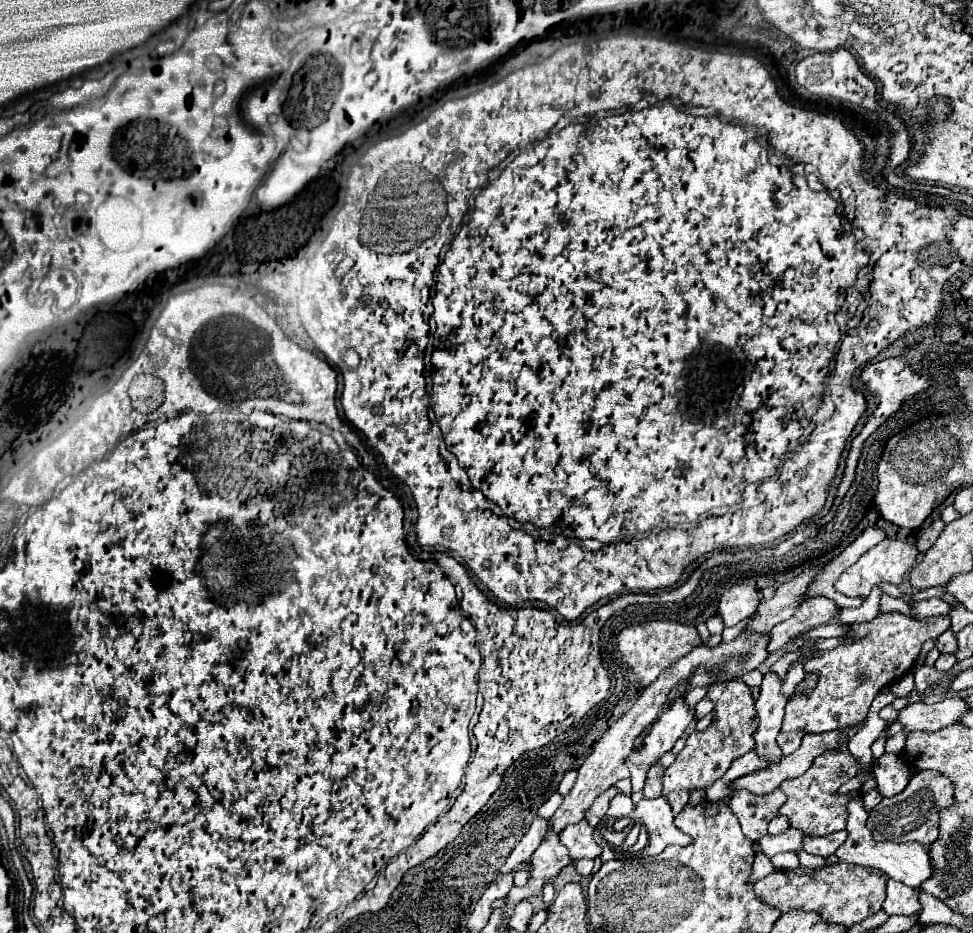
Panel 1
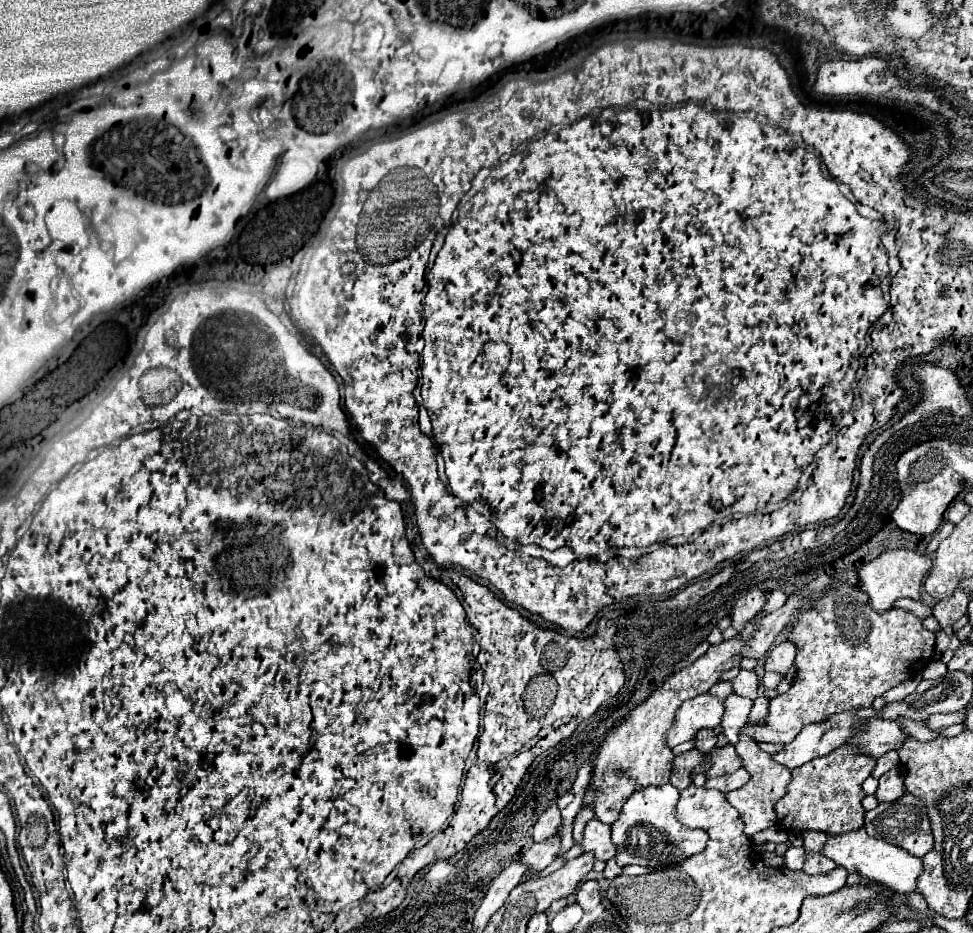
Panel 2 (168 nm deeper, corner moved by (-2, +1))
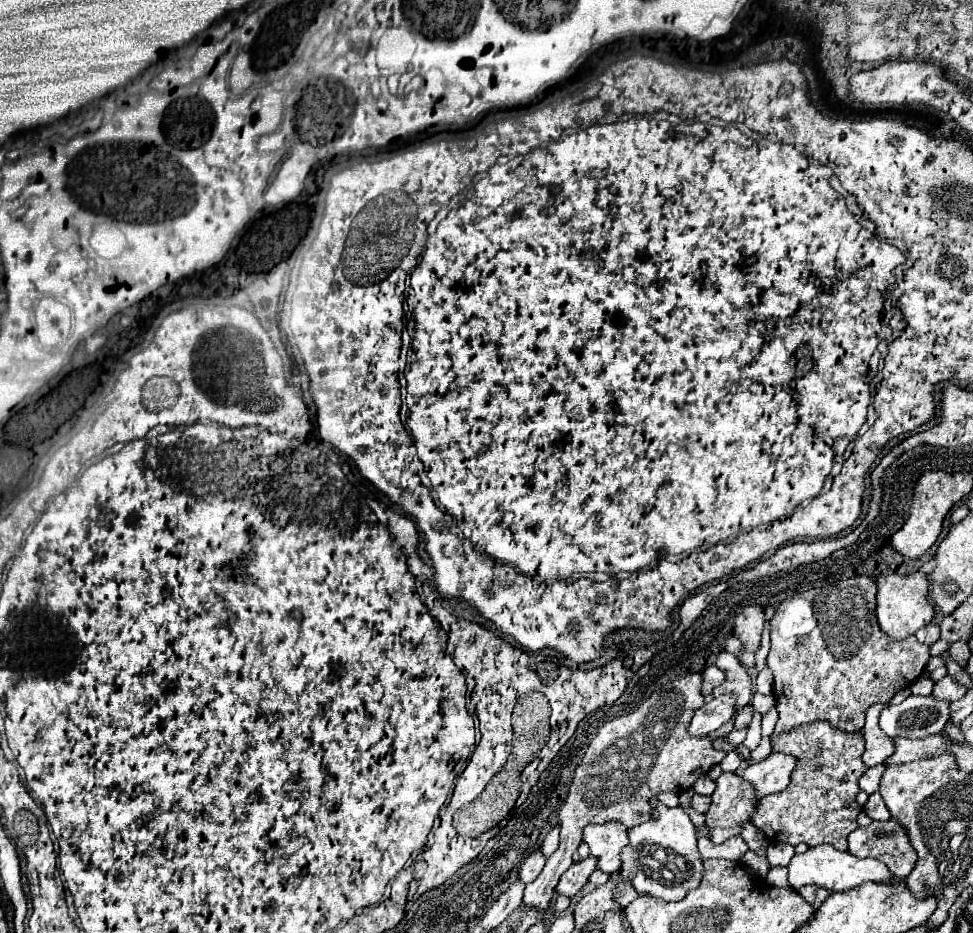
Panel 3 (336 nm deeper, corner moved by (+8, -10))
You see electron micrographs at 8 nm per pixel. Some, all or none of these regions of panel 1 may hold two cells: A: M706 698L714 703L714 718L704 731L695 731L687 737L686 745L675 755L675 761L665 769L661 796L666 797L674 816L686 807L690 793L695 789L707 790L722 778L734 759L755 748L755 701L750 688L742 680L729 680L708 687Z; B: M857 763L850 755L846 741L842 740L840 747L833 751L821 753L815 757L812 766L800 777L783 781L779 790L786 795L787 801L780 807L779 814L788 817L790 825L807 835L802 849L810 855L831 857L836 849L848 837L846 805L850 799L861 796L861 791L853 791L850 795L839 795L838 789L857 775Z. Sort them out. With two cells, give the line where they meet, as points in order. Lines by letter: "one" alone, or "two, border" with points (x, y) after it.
A: one
B: two, border (846, 828), (844, 827), (827, 834), (807, 836)

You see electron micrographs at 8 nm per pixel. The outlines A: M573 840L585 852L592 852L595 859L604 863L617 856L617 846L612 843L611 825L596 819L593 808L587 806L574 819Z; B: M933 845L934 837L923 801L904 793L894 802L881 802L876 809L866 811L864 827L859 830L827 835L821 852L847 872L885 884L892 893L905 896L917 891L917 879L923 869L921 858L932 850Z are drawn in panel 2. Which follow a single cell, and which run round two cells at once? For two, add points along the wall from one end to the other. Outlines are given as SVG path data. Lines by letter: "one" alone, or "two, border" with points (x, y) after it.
A: two, border (595, 817), (584, 825), (582, 830), (583, 838), (579, 845)
B: two, border (863, 827), (869, 835), (889, 843), (894, 843), (920, 859)

